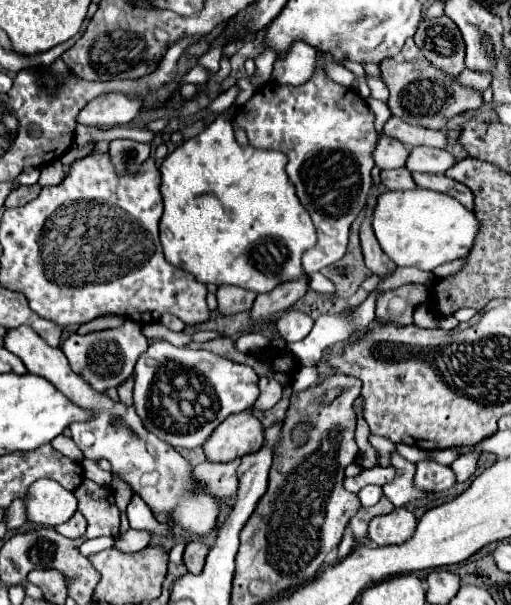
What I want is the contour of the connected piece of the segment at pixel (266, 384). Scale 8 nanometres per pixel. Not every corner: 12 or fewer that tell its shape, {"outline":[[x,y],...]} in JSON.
{"outline":[[262,376],[252,410],[270,410],[282,396],[274,378]]}

